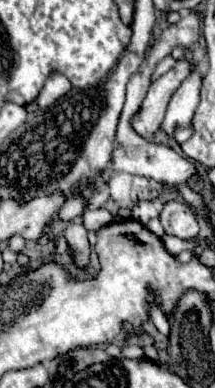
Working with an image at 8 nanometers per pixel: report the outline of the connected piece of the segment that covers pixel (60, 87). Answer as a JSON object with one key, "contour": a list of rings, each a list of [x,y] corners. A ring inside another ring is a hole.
{"contour":[[[53,73],[53,75],[47,79],[45,87],[41,89],[41,93],[39,93],[39,97],[37,97],[39,109],[45,109],[45,107],[53,105],[53,103],[55,103],[57,99],[61,99],[69,89],[71,89],[71,83],[69,83],[63,75]]]}

